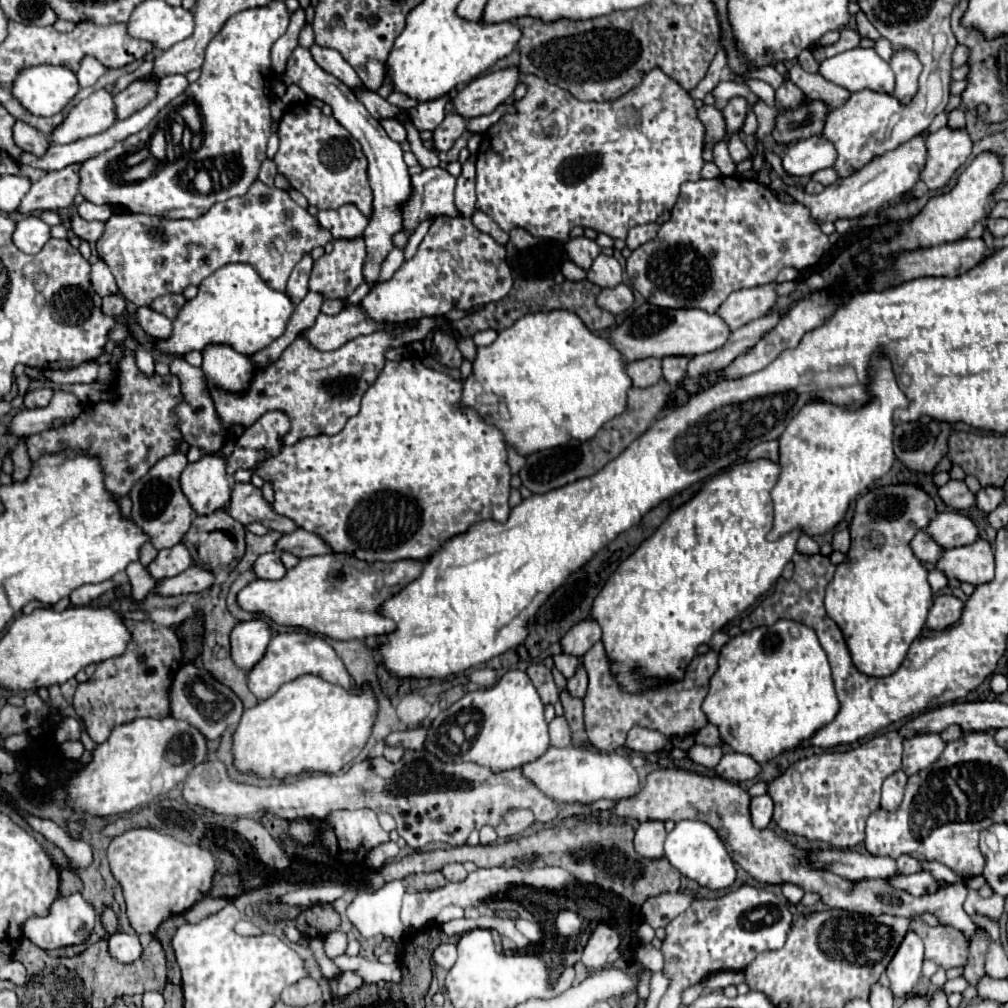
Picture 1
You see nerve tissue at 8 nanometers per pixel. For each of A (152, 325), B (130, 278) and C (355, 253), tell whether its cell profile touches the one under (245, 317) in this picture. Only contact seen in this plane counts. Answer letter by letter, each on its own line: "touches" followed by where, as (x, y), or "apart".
A: touches (168, 335)
B: touches (257, 273)
C: touches (310, 275)

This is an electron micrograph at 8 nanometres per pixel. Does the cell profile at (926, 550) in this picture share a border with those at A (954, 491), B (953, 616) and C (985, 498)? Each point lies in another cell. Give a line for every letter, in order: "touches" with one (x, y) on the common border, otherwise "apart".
A: apart
B: apart
C: apart

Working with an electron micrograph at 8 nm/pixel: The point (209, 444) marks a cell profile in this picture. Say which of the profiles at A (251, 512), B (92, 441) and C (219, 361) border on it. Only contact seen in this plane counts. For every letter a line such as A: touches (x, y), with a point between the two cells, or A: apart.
A: apart
B: touches (177, 404)
C: touches (205, 375)

